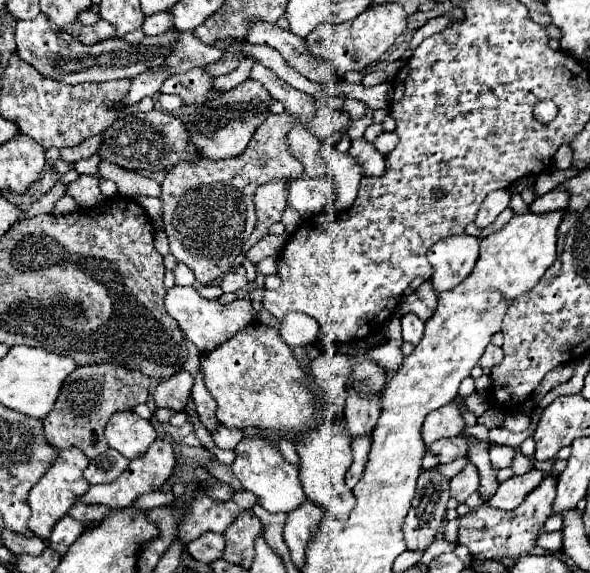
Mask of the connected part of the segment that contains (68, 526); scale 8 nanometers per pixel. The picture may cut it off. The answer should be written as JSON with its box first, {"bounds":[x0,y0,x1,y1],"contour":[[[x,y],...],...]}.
{"bounds":[47,516,85,556],"contour":[[[65,516],[65,518],[61,518],[61,520],[55,524],[55,528],[53,528],[51,538],[47,540],[47,544],[49,544],[57,554],[63,556],[63,554],[67,552],[67,548],[83,534],[83,530],[85,530],[85,524],[83,524],[83,522],[77,522],[75,518]]]}

